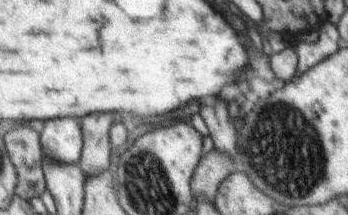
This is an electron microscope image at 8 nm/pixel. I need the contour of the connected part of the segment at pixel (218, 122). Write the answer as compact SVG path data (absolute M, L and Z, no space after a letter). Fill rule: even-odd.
M215 103L213 107L201 107L199 115L203 119L209 137L213 141L214 149L225 155L235 156L237 147L235 147L235 129L229 121L229 111L225 109L229 105L223 103Z

